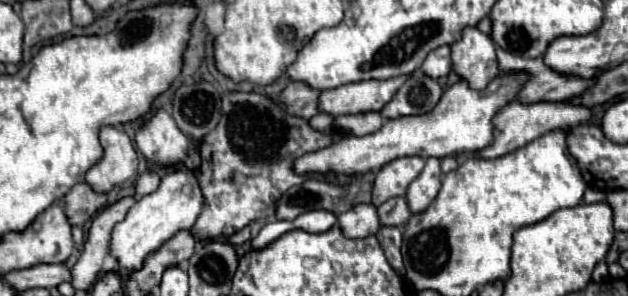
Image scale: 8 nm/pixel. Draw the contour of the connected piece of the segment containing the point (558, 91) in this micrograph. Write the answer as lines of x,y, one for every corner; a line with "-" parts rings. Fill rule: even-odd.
502,48
496,50
496,56
498,56
498,70
500,70
498,74
520,74
520,72
528,74
526,84
516,94
516,100
520,100
520,104
536,104
540,100
544,102
568,100
584,92
584,88
592,84
592,80
560,76
554,70
550,70
540,58
532,60
532,58
514,56
510,52
504,52

